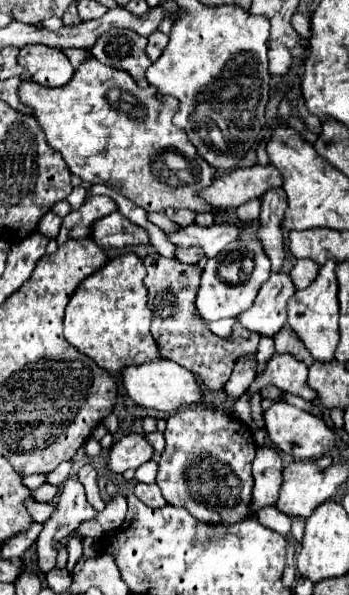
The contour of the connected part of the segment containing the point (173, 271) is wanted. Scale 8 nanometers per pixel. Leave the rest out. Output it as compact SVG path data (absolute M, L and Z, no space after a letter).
M147 255L143 259L147 277L145 277L145 287L149 291L149 301L147 307L153 313L153 323L151 323L151 333L159 345L159 353L163 359L171 359L191 373L199 375L203 385L209 389L223 389L225 383L229 381L231 369L235 361L247 353L253 353L259 343L259 335L253 331L247 331L239 323L235 323L233 337L231 339L221 339L215 337L203 319L195 315L195 297L199 289L199 279L201 271L197 265L185 265L179 263L177 259L167 259L161 255Z

